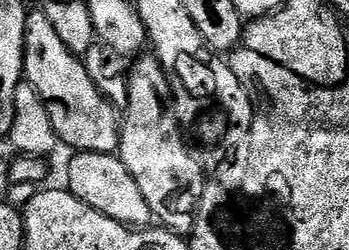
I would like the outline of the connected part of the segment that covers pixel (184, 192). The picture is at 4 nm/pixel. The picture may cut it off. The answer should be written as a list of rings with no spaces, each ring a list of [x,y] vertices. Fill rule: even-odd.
[[[148,52],[131,63],[126,74],[128,106],[122,111],[118,156],[126,164],[130,176],[138,180],[146,204],[173,232],[191,231],[206,185],[201,159],[194,156],[174,113],[172,86],[156,55]]]

